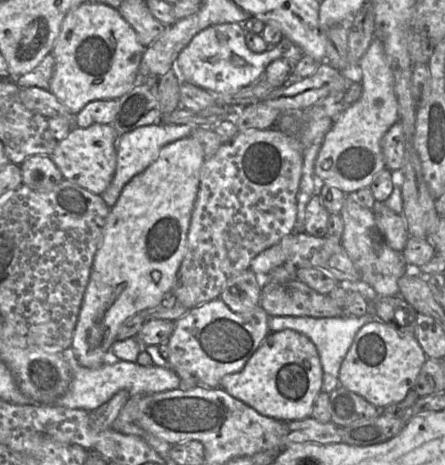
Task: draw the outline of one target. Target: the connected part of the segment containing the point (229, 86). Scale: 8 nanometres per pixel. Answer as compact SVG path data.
M223 23L207 27L197 33L179 53L174 65L181 81L201 87L211 93L235 92L259 81L267 66L276 59L286 59L297 64L305 53L283 37L272 49L263 53L252 52L245 41L245 31L241 23Z

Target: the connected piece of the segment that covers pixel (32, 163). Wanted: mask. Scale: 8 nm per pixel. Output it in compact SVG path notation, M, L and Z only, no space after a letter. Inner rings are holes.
M32 155L20 165L22 183L37 191L49 191L64 177L48 155Z

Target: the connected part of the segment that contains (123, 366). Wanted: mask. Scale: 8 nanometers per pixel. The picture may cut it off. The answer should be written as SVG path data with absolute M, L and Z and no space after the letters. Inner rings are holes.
M136 336L126 340L115 341L110 350L110 359L119 360L107 361L94 369L80 365L72 348L64 350L61 355L70 365L72 382L67 392L52 404L90 412L108 402L118 391L123 389L127 390L130 396L178 389L181 383L180 377L170 367L141 366L136 362L142 350L144 350L144 347Z

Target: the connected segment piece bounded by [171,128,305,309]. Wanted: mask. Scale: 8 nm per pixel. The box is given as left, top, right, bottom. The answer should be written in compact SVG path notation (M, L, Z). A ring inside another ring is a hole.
M270 128L239 132L233 140L223 143L214 155L206 158L188 230L186 254L171 290L183 306L193 309L219 298L226 283L249 269L252 259L295 231L304 151L297 136Z

